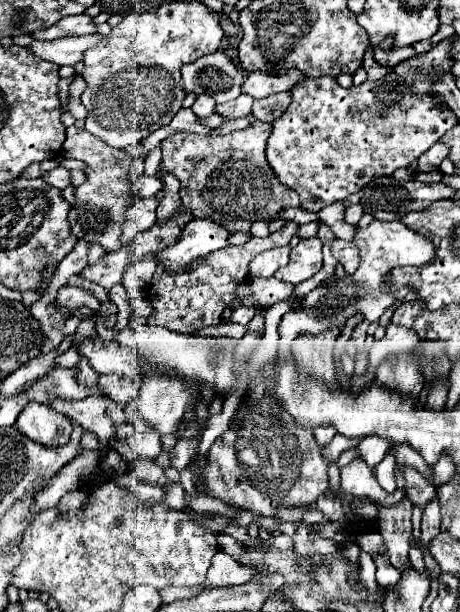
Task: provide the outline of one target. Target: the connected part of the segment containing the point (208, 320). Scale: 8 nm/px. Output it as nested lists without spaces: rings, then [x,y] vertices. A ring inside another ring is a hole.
[[[285,222],[281,230],[269,234],[267,238],[253,236],[243,246],[229,246],[229,248],[223,248],[221,252],[211,252],[201,260],[193,260],[193,264],[189,264],[183,272],[165,272],[163,268],[157,268],[149,288],[149,300],[153,306],[153,312],[147,318],[147,324],[163,326],[167,330],[183,332],[183,334],[191,334],[205,326],[219,326],[223,310],[231,306],[237,298],[235,294],[237,286],[247,282],[249,262],[265,250],[289,244],[289,240],[297,236],[297,230],[299,230],[299,224]]]

